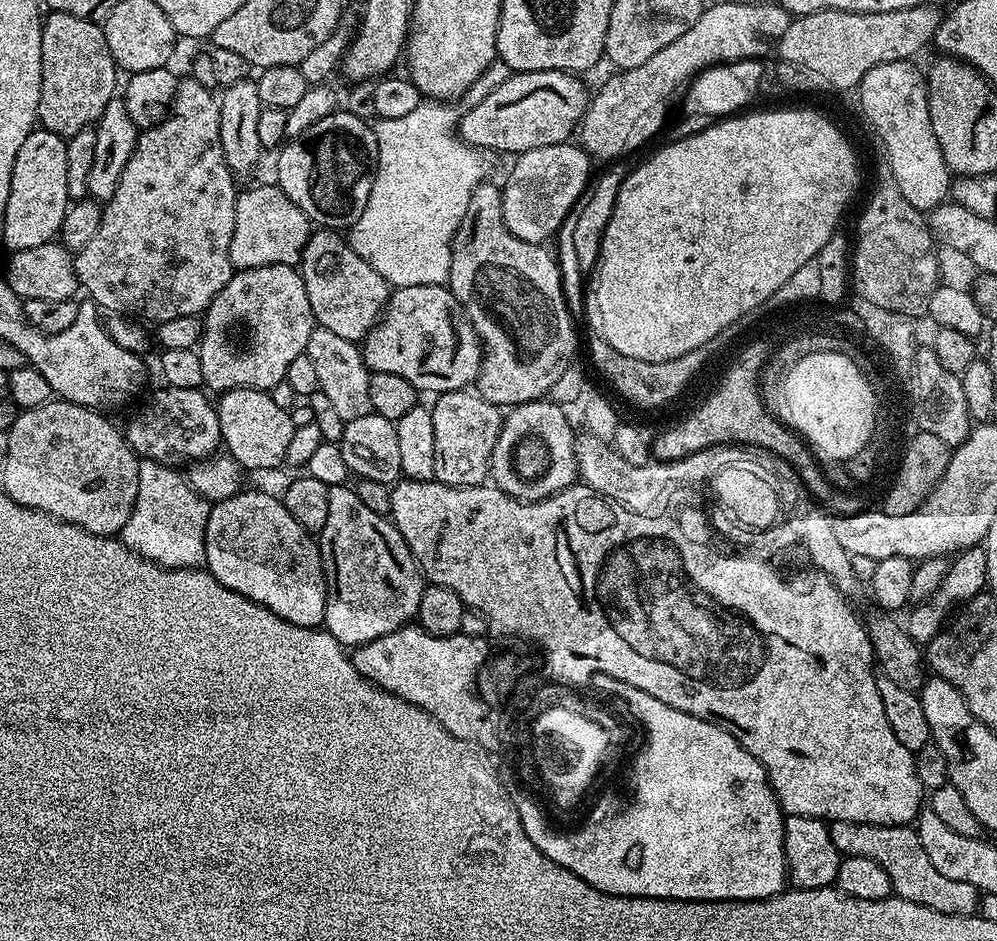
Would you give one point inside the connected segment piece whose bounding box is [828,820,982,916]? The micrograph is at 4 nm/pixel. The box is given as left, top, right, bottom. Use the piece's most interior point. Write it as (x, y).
(897, 849)

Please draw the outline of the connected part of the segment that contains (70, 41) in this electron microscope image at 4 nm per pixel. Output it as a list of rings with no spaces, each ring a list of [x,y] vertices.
[[[49,11],[42,20],[42,90],[38,98],[38,110],[36,115],[38,117],[39,127],[50,130],[54,134],[63,136],[65,138],[78,134],[83,128],[90,128],[95,125],[96,121],[100,119],[102,110],[106,110],[106,106],[114,99],[118,92],[118,84],[116,88],[116,75],[118,69],[116,67],[116,59],[110,54],[110,46],[106,46],[106,34],[103,27],[97,21],[87,20],[86,18],[74,18],[74,14],[66,14],[65,12]]]

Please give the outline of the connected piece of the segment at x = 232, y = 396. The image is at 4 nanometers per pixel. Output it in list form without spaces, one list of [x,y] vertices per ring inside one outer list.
[[[231,388],[228,392],[219,393],[214,407],[223,447],[227,455],[240,463],[241,469],[264,472],[287,461],[290,438],[294,438],[297,421],[292,420],[291,414],[272,394],[262,388]]]

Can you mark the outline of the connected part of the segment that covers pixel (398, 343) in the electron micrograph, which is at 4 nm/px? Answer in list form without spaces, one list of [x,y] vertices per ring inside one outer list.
[[[443,284],[395,289],[389,295],[388,305],[384,307],[380,319],[362,341],[364,365],[371,373],[398,374],[398,378],[406,378],[406,382],[413,384],[420,394],[458,392],[475,385],[476,375],[480,373],[482,345],[471,324],[464,322],[461,323],[461,328],[456,328],[452,321],[452,308],[454,309],[452,293]]]

